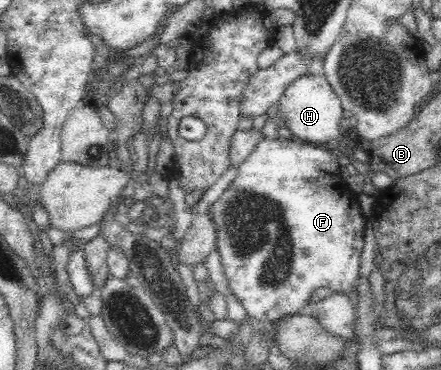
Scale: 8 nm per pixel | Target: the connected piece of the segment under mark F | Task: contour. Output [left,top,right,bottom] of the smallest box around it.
[208,138,366,321]

